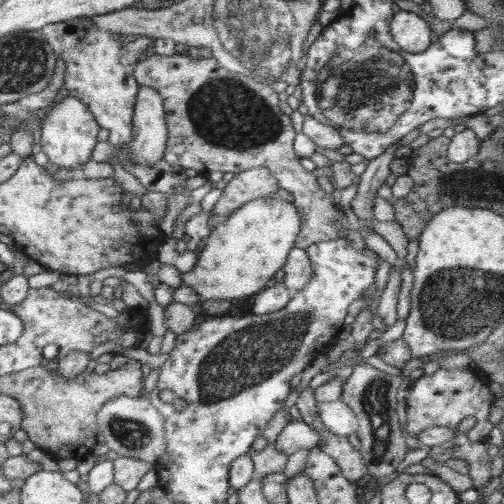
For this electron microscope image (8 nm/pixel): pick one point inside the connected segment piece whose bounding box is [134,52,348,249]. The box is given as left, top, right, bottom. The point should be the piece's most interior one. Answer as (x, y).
(218, 121)

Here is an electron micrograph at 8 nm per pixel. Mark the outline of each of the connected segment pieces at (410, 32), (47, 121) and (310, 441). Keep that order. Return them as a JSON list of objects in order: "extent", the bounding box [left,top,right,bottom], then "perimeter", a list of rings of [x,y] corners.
[{"extent":[389,11,435,54],"perimeter":[[[411,11],[394,14],[389,27],[394,41],[409,54],[424,52],[435,40],[430,24]]]},{"extent":[41,92,100,174],"perimeter":[[[62,92],[58,99],[51,106],[51,110],[46,114],[42,122],[41,130],[41,151],[48,156],[48,160],[64,170],[74,170],[80,174],[82,166],[90,160],[92,150],[98,142],[98,132],[100,125],[96,122],[94,115],[83,102],[76,96]]]},{"extent":[276,420,320,455],"perimeter":[[[293,420],[286,424],[276,439],[276,449],[282,453],[291,455],[304,448],[316,447],[320,442],[320,433],[310,428],[308,423],[302,420]]]}]

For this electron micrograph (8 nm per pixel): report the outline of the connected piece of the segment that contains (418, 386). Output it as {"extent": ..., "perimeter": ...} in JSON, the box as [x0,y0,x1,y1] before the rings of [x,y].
{"extent":[404,368,494,441],"perimeter":[[[440,368],[432,375],[422,375],[414,381],[406,397],[406,422],[404,430],[408,436],[416,437],[418,432],[430,426],[446,426],[458,430],[463,418],[474,416],[476,424],[467,432],[470,441],[482,441],[489,438],[494,428],[490,422],[490,411],[494,402],[490,394],[489,381],[475,369],[444,370]]]}

